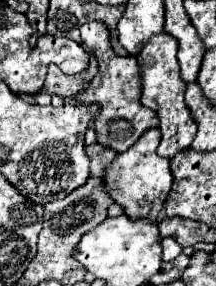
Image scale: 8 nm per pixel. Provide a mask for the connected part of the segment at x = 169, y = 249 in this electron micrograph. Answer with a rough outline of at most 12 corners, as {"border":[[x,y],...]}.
{"border":[[162,238],[162,258],[172,262],[182,248],[174,238]]}

